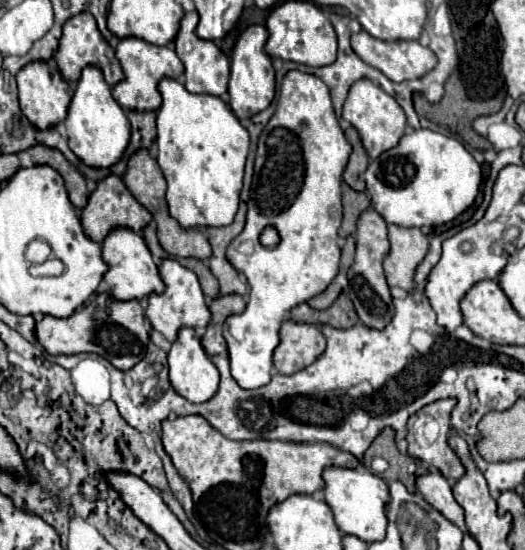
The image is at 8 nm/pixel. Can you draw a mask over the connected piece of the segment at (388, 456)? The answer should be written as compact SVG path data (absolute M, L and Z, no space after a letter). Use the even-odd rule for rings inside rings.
M383 428L383 432L373 440L369 450L363 456L363 466L383 478L388 484L397 479L409 484L408 491L414 493L415 475L407 473L407 464L415 462L409 454L401 454L395 446L395 430ZM396 474L397 477L392 477Z

